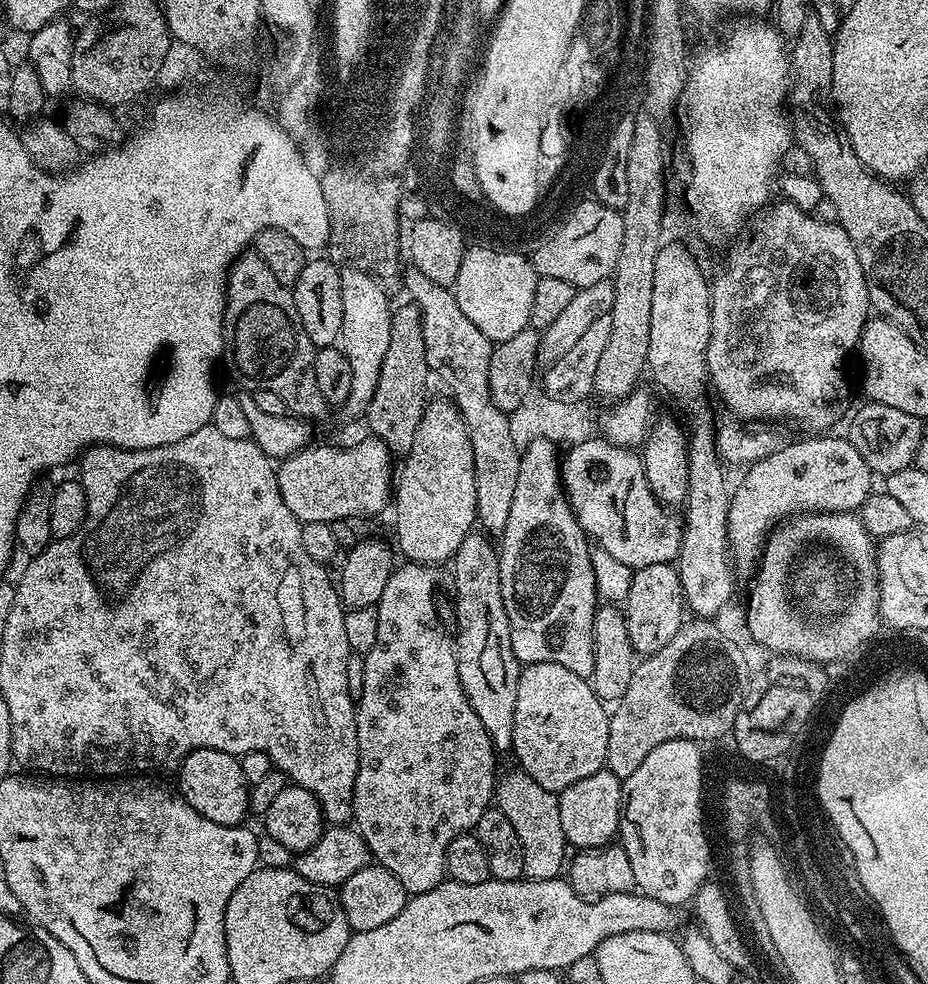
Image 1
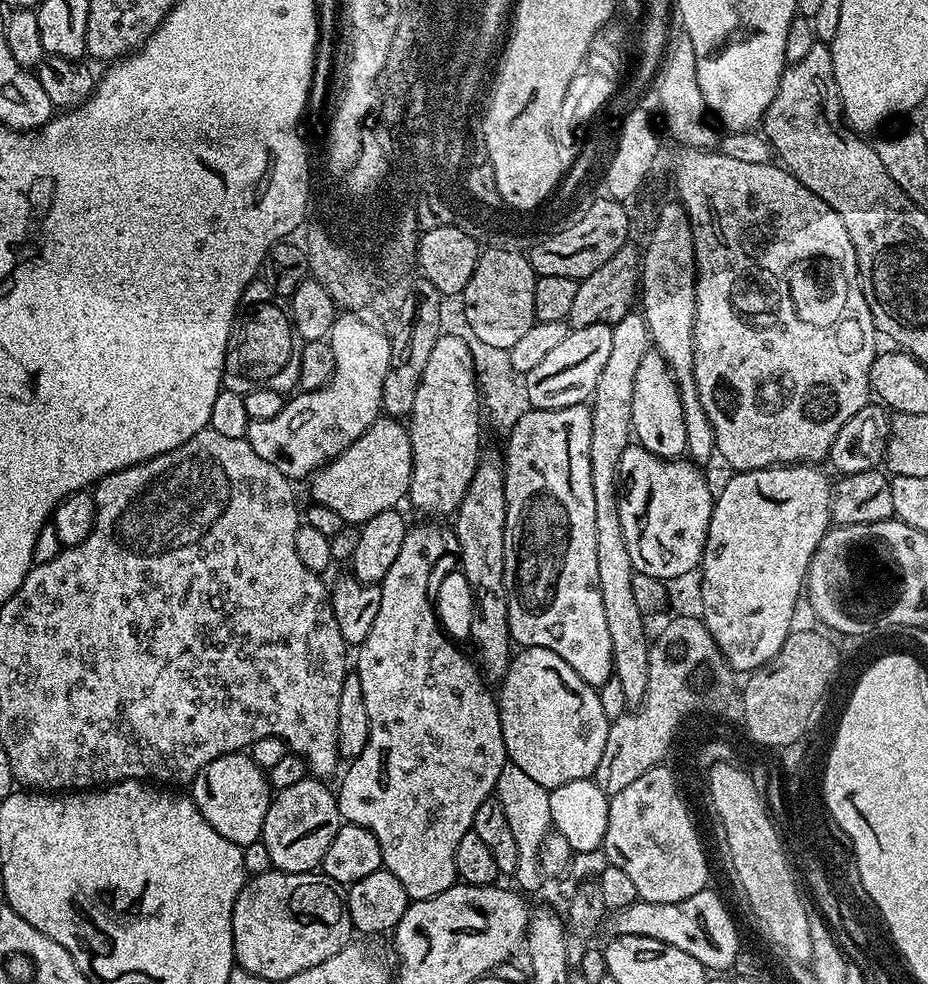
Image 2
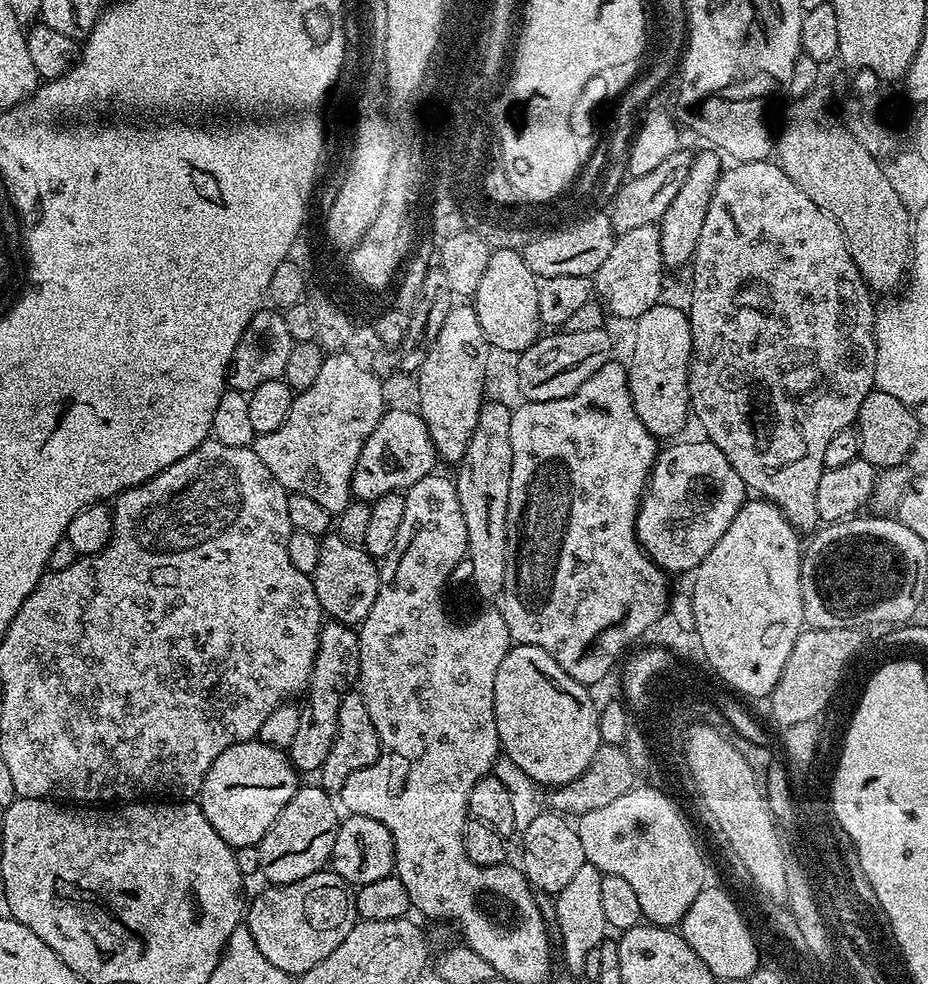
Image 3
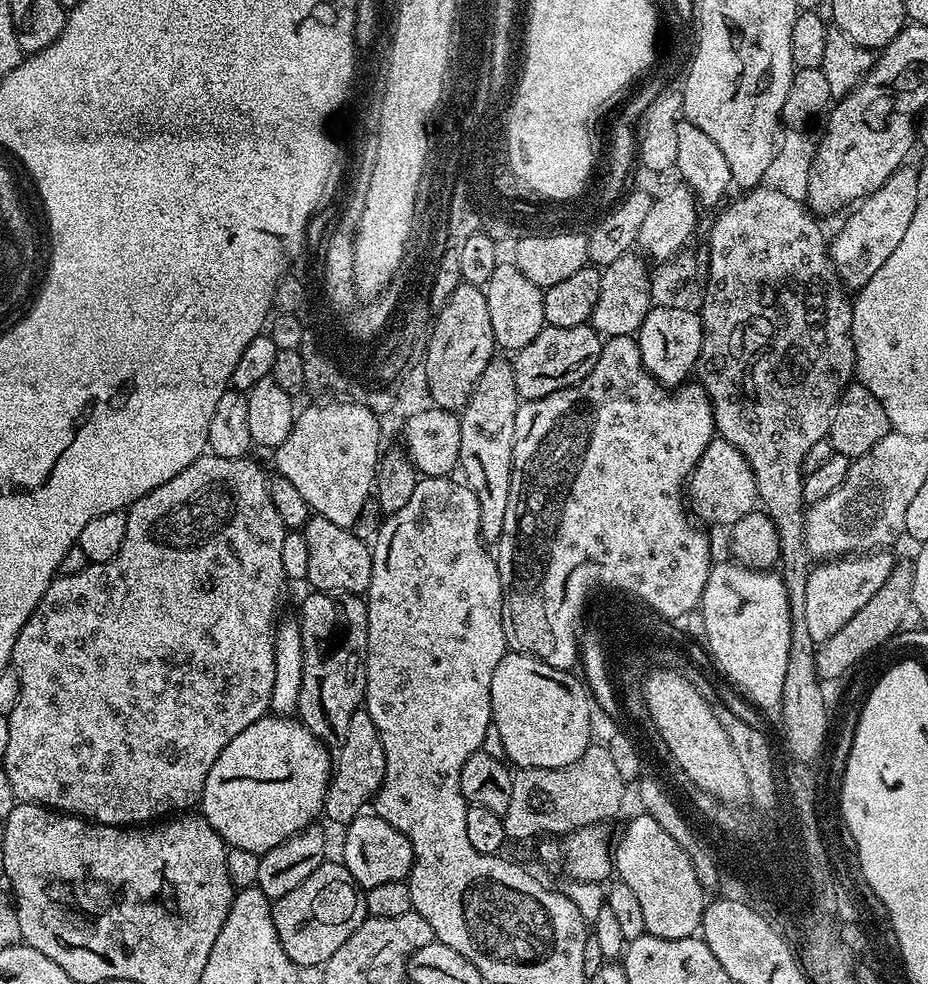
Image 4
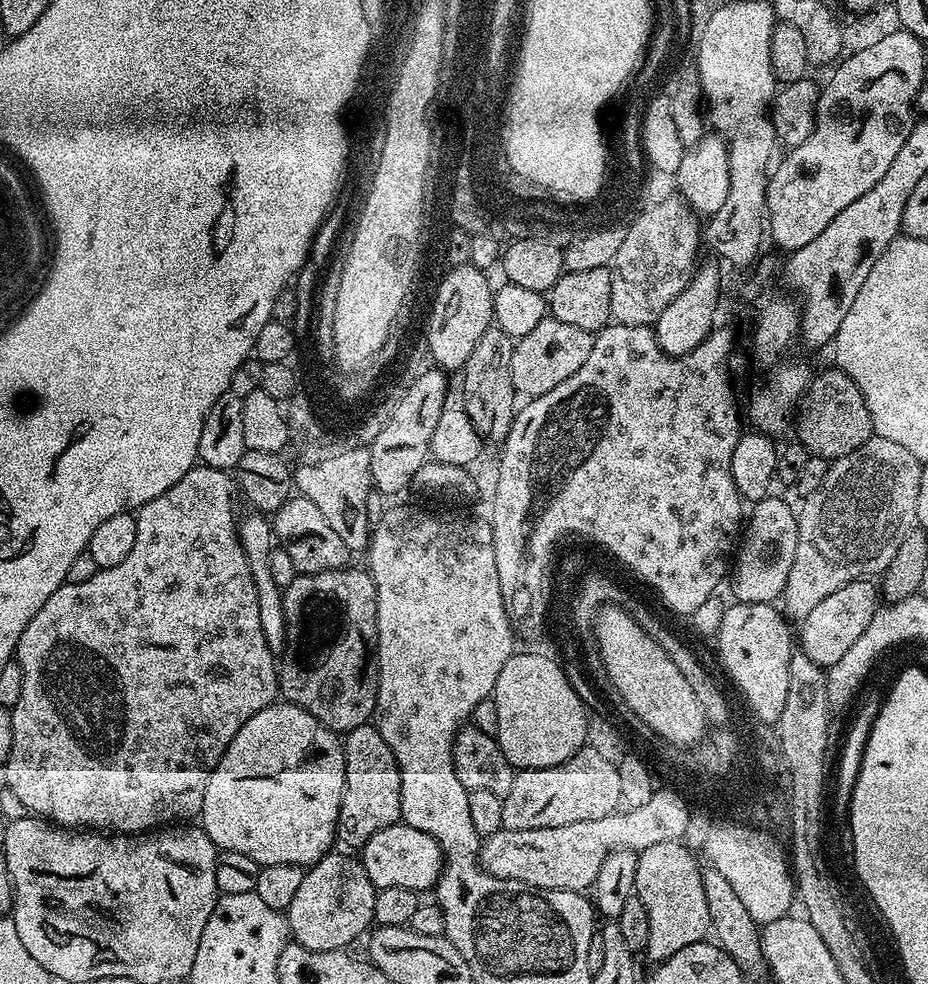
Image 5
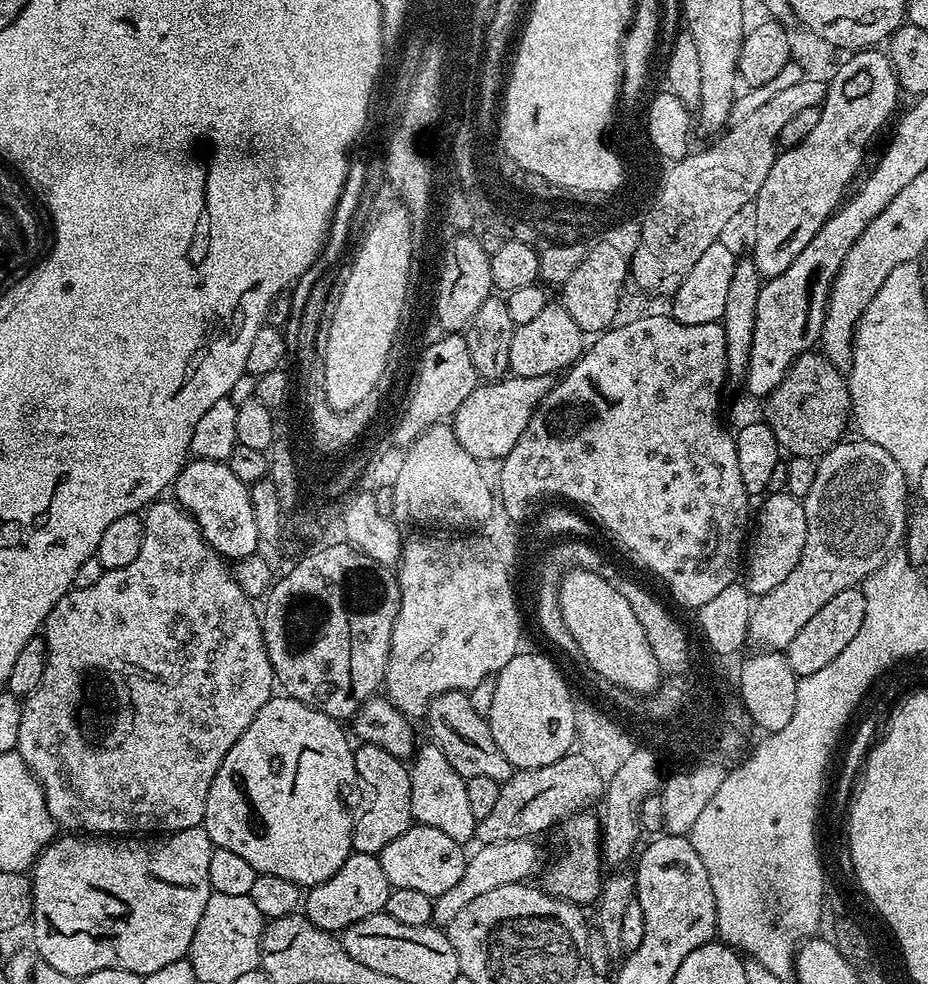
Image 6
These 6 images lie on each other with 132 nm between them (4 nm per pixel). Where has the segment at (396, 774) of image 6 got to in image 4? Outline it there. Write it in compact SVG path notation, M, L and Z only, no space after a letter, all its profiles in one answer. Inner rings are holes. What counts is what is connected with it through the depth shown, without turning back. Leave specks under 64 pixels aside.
M367 710L355 712L350 718L350 727L346 729L346 738L334 752L332 780L328 783L324 799L323 819L333 820L339 826L346 826L355 816L361 815L364 808L382 786L386 774L386 750L382 750L382 738L374 718Z

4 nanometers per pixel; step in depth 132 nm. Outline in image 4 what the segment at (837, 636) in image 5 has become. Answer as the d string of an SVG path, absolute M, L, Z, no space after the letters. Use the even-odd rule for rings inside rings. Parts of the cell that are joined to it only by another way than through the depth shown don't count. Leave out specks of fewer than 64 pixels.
M876 550L865 554L847 554L839 558L828 558L817 563L806 582L806 623L810 637L816 642L827 640L846 622L870 602L870 598L883 586L892 572L894 559L886 550Z

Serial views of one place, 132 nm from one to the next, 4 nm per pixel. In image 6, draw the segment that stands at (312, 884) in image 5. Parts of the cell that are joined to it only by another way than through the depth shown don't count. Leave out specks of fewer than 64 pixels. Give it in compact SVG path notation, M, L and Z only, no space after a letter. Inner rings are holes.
M353 852L346 862L342 862L342 866L338 866L337 873L326 878L326 882L307 889L302 900L302 912L310 922L314 922L314 926L340 934L352 923L383 913L392 889L392 883L382 871L379 856Z

